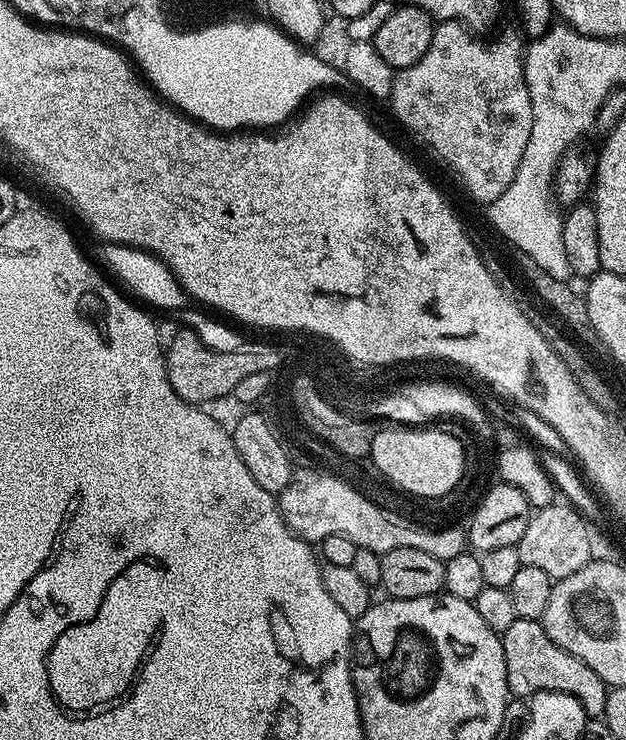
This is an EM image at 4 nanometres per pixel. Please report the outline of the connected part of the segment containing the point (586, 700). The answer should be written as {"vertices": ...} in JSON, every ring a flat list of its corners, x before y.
{"vertices":[[516,619,510,630,502,633,502,650,506,658,506,682,513,697,530,698,539,692,561,692,578,698,589,718,603,717,609,685,604,684,582,658,574,658,574,654,553,642,540,620]]}

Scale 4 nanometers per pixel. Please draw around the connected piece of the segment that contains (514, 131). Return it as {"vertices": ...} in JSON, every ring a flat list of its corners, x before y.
{"vertices":[[441,20,433,27,426,54,422,54,414,66,399,69,392,78,390,105,393,114,414,135,421,136,460,175,469,194,481,206,492,204,494,198,498,198,502,190,514,182,514,174,518,174,518,162,522,162,534,122,530,90,524,73,526,40,513,28,506,29,493,40,484,40,488,38,473,34,459,20]]}

